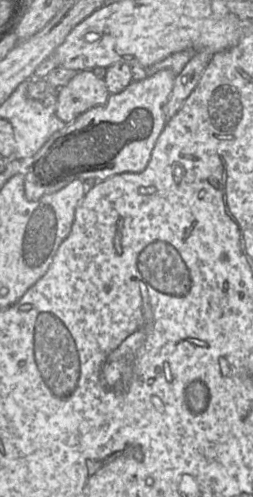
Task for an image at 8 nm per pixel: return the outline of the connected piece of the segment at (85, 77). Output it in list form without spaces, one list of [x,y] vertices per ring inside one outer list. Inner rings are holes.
[[[92,70],[77,72],[65,86],[57,90],[55,115],[66,124],[70,124],[89,109],[105,104],[109,95],[104,79],[97,77]]]

